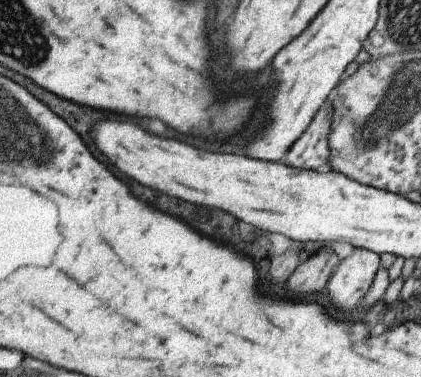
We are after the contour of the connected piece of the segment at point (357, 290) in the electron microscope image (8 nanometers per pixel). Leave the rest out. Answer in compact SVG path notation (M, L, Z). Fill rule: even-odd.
M364 248L342 259L338 270L328 280L328 296L334 308L350 312L364 299L378 272L380 256Z

